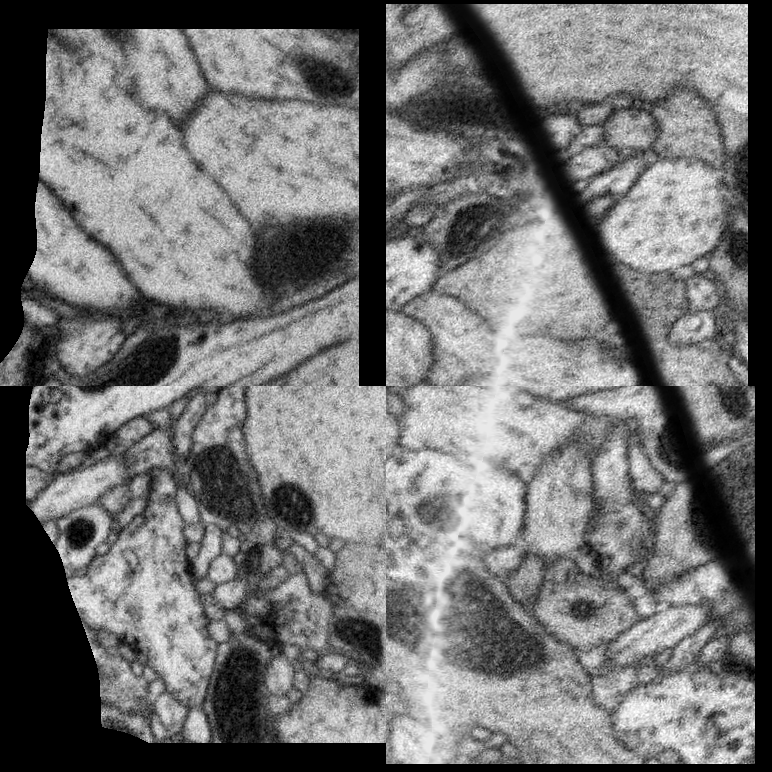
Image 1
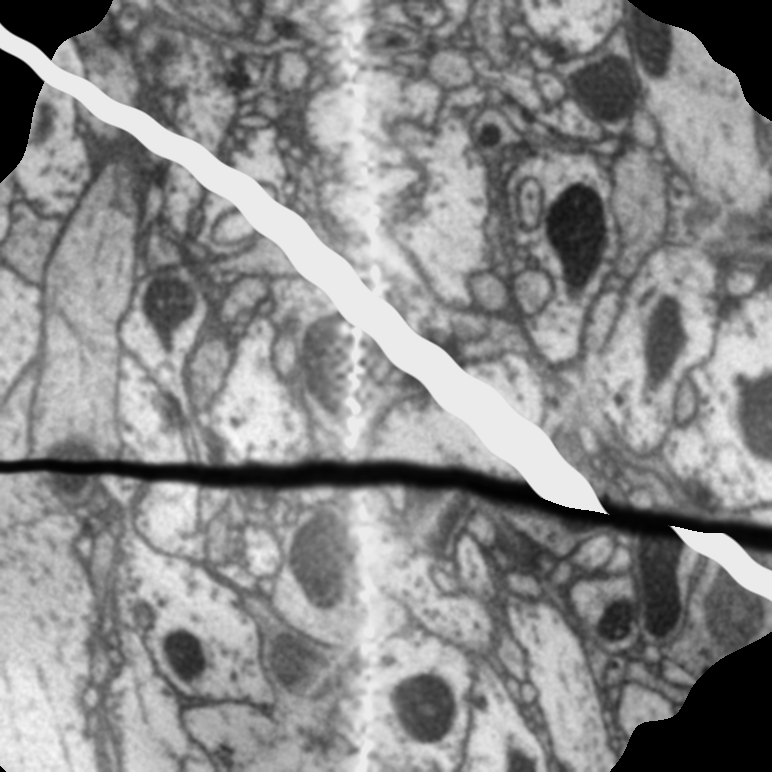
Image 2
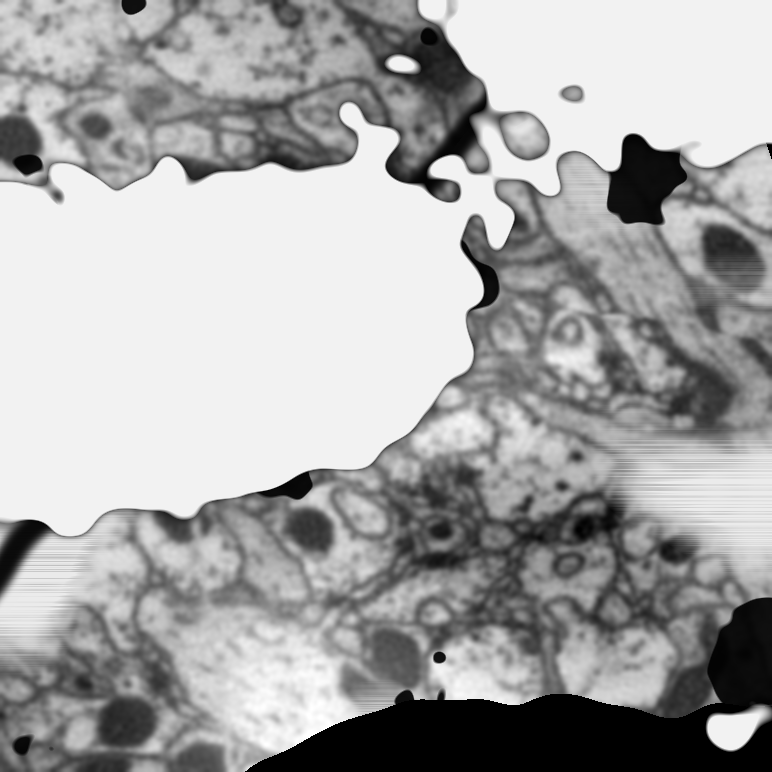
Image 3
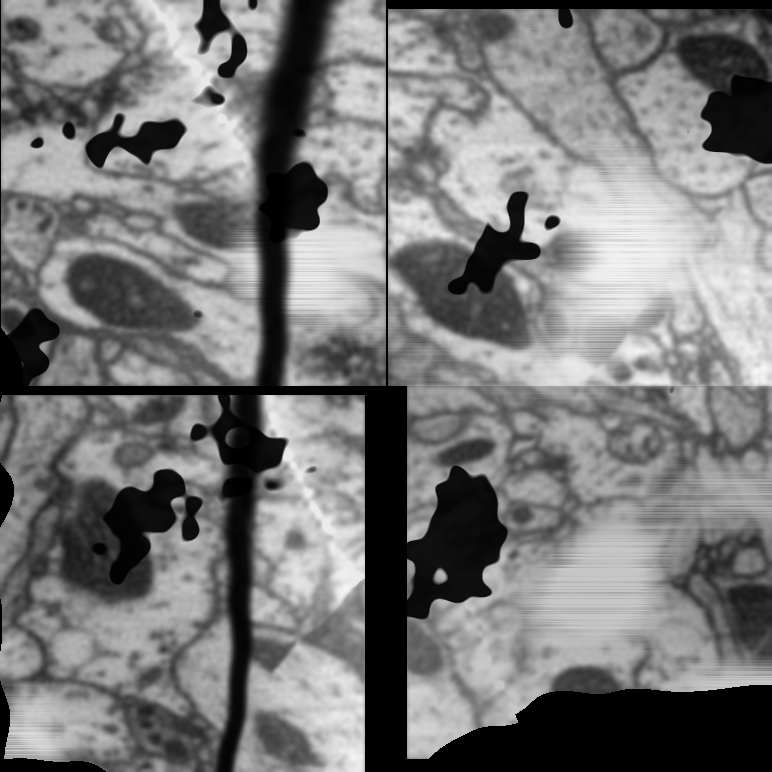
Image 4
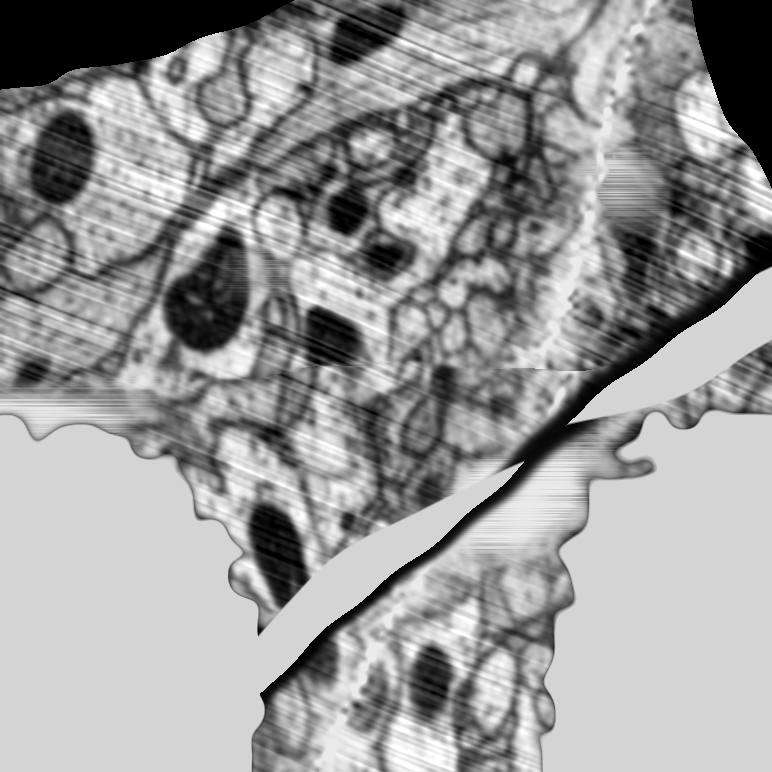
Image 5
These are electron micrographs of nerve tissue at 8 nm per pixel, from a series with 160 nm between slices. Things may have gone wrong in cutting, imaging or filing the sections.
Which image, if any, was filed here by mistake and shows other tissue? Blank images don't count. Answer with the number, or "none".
1

